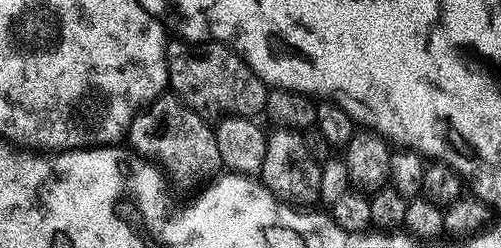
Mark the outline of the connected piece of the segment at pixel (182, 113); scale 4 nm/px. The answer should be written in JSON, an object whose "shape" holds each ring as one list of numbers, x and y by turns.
{"shape":[[171,92,161,94,132,117,126,142,135,153,151,160,176,182,200,182,208,177,211,179,222,166,216,131,209,119,198,116,198,112,191,110]]}

